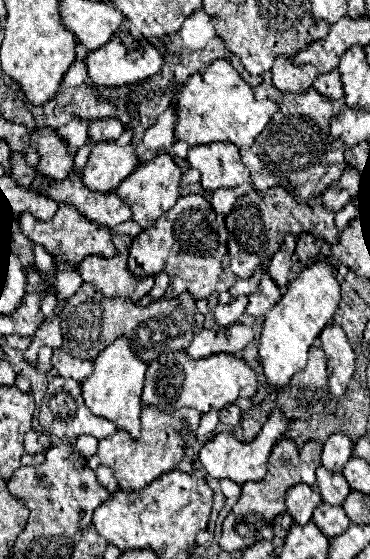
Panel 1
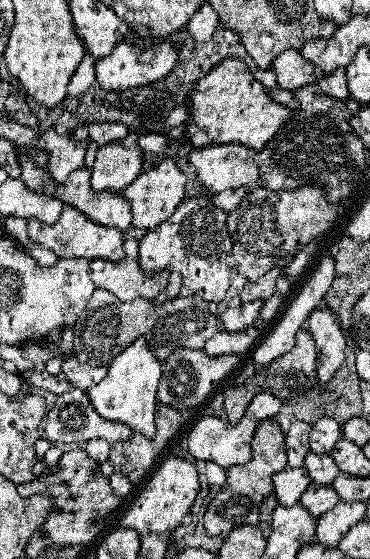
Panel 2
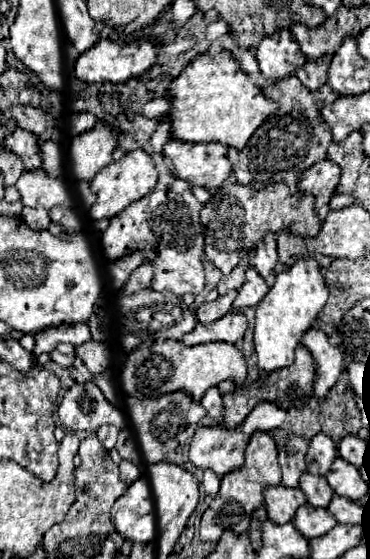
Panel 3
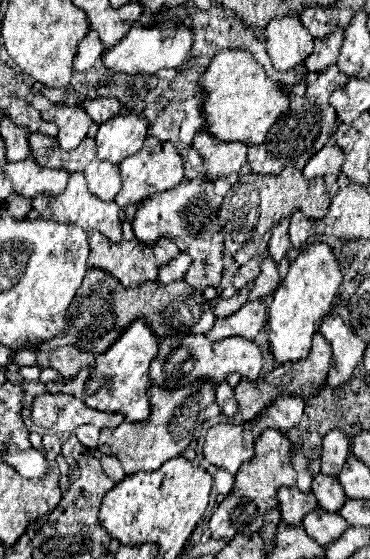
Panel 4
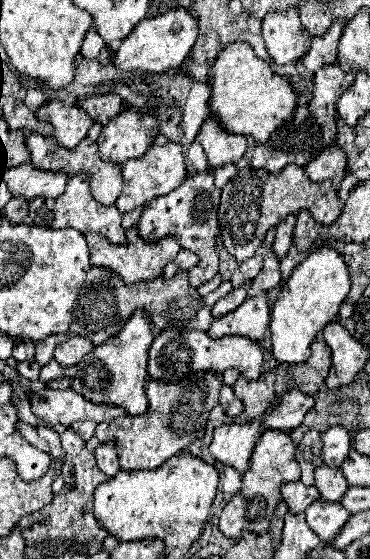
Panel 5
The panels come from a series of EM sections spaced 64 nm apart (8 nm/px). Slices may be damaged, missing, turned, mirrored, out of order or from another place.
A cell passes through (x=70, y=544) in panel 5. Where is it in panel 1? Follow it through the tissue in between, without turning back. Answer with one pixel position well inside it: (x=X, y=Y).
(x=59, y=549)

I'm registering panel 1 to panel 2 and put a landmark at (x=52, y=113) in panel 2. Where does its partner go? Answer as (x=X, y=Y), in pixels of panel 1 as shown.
(x=46, y=106)

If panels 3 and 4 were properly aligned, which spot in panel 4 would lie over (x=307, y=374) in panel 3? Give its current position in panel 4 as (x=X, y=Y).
(x=323, y=365)

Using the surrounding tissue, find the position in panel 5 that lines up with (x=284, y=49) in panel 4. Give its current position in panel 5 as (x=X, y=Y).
(x=282, y=52)

